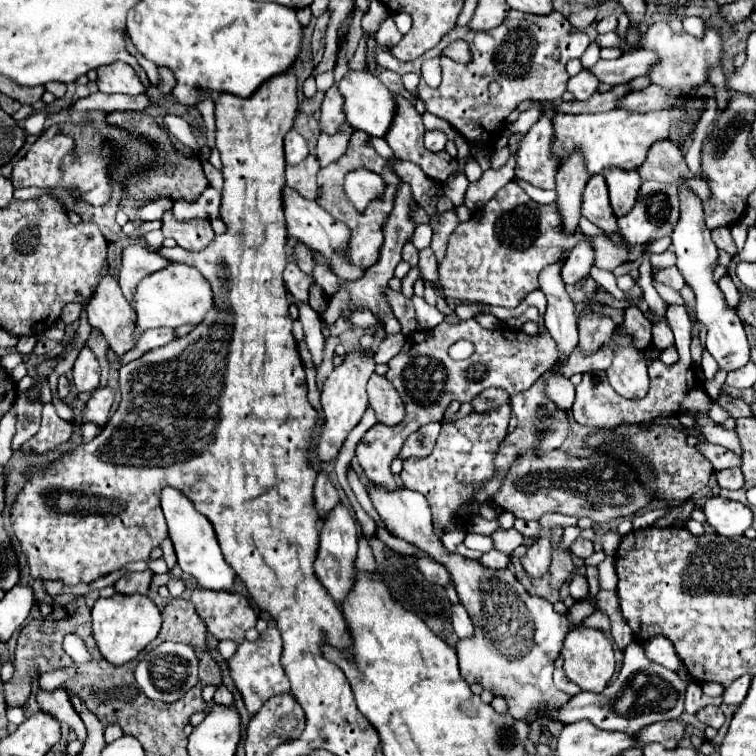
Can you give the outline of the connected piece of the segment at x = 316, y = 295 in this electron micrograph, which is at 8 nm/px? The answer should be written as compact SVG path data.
M313 283L311 286L309 304L318 313L322 313L327 309L327 296L317 283Z

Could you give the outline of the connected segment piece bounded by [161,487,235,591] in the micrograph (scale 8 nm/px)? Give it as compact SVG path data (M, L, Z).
M165 487L161 491L161 509L163 509L167 525L169 525L169 537L173 541L179 567L185 573L193 575L197 579L197 583L201 587L205 587L205 589L231 591L233 589L233 581L235 581L235 573L227 565L227 561L223 559L223 553L219 549L217 535L213 531L211 521L195 509L193 501L183 491L179 491L175 487Z

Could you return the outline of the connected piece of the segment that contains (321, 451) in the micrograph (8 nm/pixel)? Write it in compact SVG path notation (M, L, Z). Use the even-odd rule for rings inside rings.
M353 351L353 353L349 353L345 357L341 367L333 369L333 373L323 383L323 389L321 389L323 425L321 425L321 435L317 439L317 445L315 445L315 453L317 453L317 459L321 463L327 463L327 461L337 457L337 453L341 451L341 445L347 439L349 431L361 421L361 417L363 417L365 409L367 409L367 391L365 391L365 385L367 385L367 381L369 381L373 371L375 371L373 353L369 353L369 351L355 353Z

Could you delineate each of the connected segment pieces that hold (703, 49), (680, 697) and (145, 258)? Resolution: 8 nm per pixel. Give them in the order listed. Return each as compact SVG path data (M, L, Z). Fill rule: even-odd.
M655 23L647 29L643 45L659 53L659 65L655 65L649 77L653 79L653 83L671 89L691 89L691 85L703 85L701 81L707 79L707 67L713 63L721 63L721 35L711 25L707 25L703 39L695 39L687 33L673 33L667 23Z
M631 643L625 649L625 663L621 673L603 693L579 693L569 701L567 707L563 707L559 713L553 713L553 717L571 719L571 723L585 719L599 729L623 731L631 737L637 737L637 733L651 723L679 719L679 715L685 711L685 689L687 683L677 673L647 661L643 645ZM649 677L657 677L657 681Z
M137 243L127 245L121 253L121 267L119 267L119 285L125 297L131 299L131 289L135 289L135 285L139 285L139 281L145 275L163 269L167 263L169 261L161 257L155 249Z

